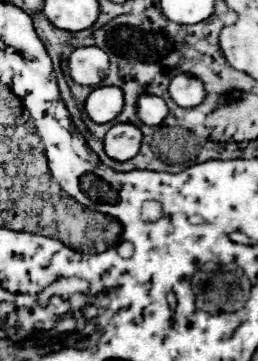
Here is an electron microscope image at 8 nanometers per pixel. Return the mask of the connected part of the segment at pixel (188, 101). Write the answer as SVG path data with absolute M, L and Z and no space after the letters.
M180 73L172 79L168 93L174 99L174 103L180 107L196 107L206 97L202 81L192 75L186 75L186 73Z

